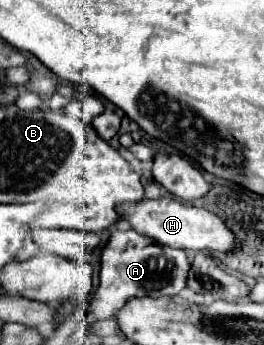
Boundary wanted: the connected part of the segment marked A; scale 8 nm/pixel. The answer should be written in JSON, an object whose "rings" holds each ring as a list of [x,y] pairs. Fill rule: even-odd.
{"rings":[[[127,230],[127,232],[111,232],[107,244],[99,256],[99,288],[97,288],[97,312],[95,304],[91,306],[93,312],[85,312],[87,318],[107,320],[111,318],[123,304],[125,298],[131,296],[177,296],[179,290],[187,286],[187,272],[191,268],[183,250],[163,248],[145,236]]]}

